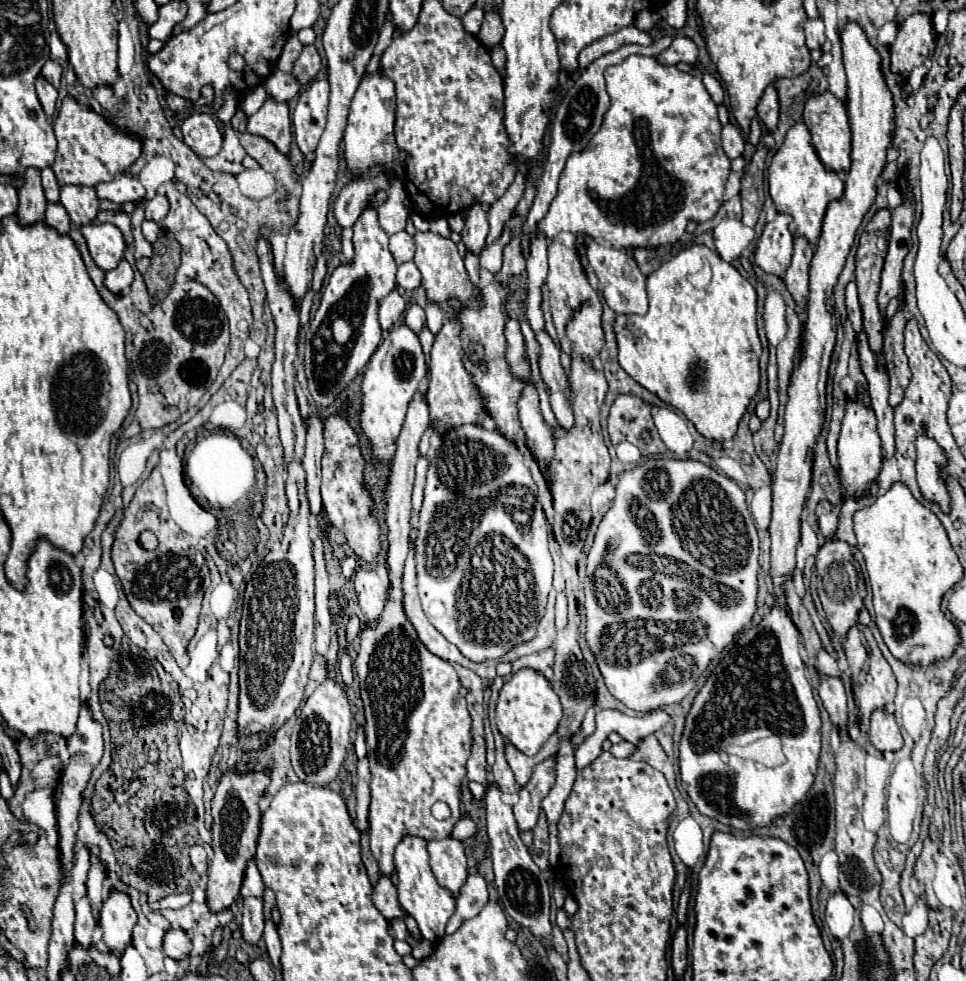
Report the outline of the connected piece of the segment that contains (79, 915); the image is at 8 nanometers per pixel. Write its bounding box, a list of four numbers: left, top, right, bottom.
[76,895,94,947]

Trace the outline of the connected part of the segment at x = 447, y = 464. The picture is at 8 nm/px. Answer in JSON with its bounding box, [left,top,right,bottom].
[416,425,552,663]

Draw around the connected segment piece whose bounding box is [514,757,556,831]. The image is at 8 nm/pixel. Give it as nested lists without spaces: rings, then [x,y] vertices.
[[[556,757],[544,759],[534,767],[530,781],[524,787],[520,787],[518,803],[514,805],[514,817],[518,821],[520,831],[532,829],[536,825],[536,819],[542,811],[542,801],[550,793],[556,781],[554,767],[556,767]]]

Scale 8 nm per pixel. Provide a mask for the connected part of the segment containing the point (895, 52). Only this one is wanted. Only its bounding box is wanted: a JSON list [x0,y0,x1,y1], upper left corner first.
[890,13,934,77]

